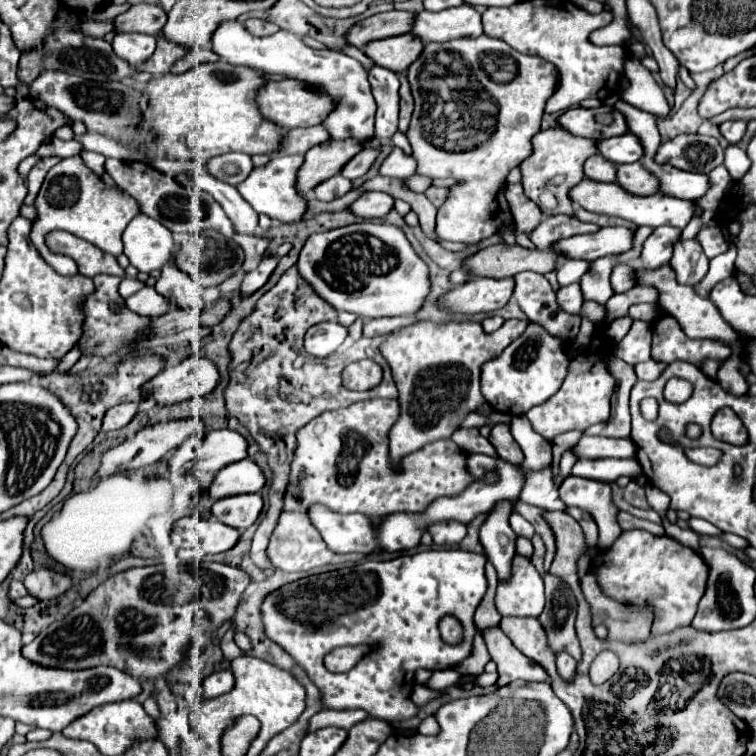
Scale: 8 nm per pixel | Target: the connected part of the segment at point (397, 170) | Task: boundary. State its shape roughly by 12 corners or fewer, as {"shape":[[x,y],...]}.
{"shape":[[400,147],[378,169],[378,175],[406,179],[416,173],[416,159]]}

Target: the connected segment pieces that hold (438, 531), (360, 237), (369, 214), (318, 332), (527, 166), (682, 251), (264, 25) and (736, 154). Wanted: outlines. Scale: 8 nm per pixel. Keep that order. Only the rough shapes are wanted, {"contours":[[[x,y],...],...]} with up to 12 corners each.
{"contours":[[[458,521],[432,525],[428,531],[436,545],[456,545],[466,525]],[[386,223],[314,233],[296,267],[334,309],[414,315],[426,263]],[[368,191],[348,209],[356,217],[386,217],[394,199]],[[334,321],[306,331],[304,349],[328,357],[344,343],[346,327]],[[564,129],[532,137],[524,195],[546,215],[574,215],[570,189],[596,141]],[[678,241],[670,267],[678,283],[696,285],[708,271],[698,241]],[[248,19],[244,25],[256,37],[278,31],[278,25]],[[728,145],[724,165],[732,181],[740,181],[750,167],[746,151]]]}

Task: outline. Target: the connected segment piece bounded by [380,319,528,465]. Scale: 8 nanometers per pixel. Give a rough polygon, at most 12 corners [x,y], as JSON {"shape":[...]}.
{"shape":[[420,321],[380,351],[400,391],[394,465],[484,403],[482,363],[526,321]]}

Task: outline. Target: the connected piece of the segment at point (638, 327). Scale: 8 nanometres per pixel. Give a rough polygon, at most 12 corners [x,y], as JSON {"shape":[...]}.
{"shape":[[634,321],[614,345],[614,355],[630,365],[650,359],[650,323]]}

